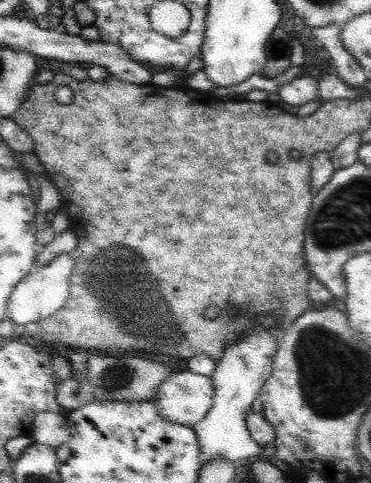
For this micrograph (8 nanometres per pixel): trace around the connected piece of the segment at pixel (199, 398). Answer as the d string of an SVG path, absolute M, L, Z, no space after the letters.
M185 369L159 386L153 403L170 422L194 427L211 410L213 399L212 378Z

